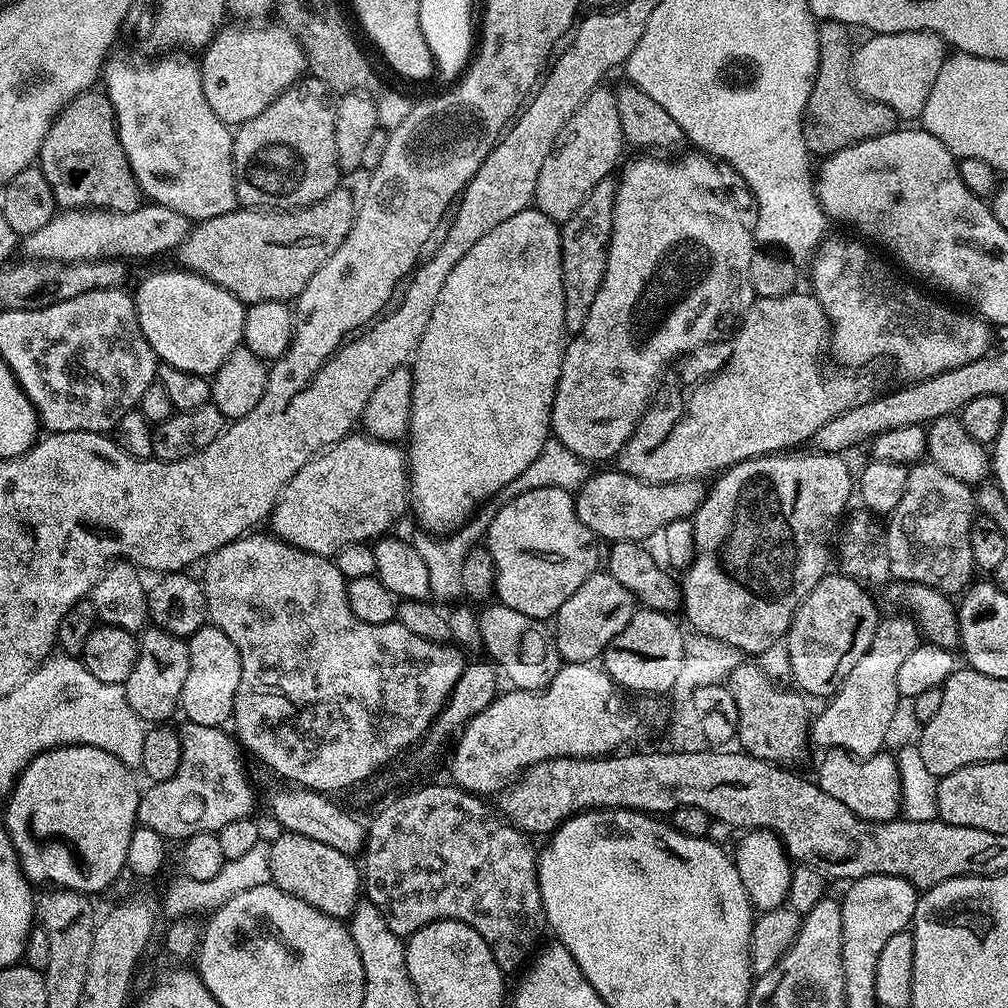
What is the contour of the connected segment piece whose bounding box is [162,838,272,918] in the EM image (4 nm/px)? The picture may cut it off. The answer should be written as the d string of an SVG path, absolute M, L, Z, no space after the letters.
M261 838L247 854L242 854L242 858L225 860L222 870L218 870L218 875L209 878L207 882L194 882L187 878L179 878L180 880L174 881L164 894L163 915L165 912L168 918L196 918L199 917L199 912L211 914L226 902L230 902L230 898L242 894L245 890L255 890L257 886L272 883L270 852L271 843Z

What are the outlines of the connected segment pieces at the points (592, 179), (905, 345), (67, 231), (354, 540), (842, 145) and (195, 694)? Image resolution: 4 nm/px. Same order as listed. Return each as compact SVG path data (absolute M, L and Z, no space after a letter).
M607 86L596 88L581 102L578 110L574 110L557 136L550 154L546 154L546 162L542 162L542 171L538 174L534 207L551 220L568 220L570 214L586 202L586 194L590 194L598 182L609 179L617 171L624 150L626 143L618 116L616 92Z
M825 239L811 261L810 291L818 298L826 314L830 329L830 352L841 360L841 365L859 369L861 366L871 365L868 363L879 356L896 356L896 368L905 376L905 381L915 382L925 380L927 376L937 376L946 370L954 370L958 366L966 366L966 362L974 362L989 355L988 343L994 340L994 336L993 333L992 336L988 333L988 321L981 320L971 311L959 312L956 308L947 308L946 305L923 296L918 289L911 288L904 280L899 280L871 252L873 249L867 243L856 240Z
M141 203L140 207L129 212L109 212L106 208L70 208L53 216L42 230L34 230L30 237L32 244L31 259L57 260L73 264L79 260L99 260L101 258L125 258L124 256L160 256L163 252L177 249L187 238L190 221L178 210L170 210L161 204Z
M349 434L337 444L329 444L323 452L313 456L282 490L279 500L272 507L271 531L279 540L293 544L303 552L315 556L335 557L342 546L363 544L383 537L400 515L410 508L408 483L408 458L405 449L391 440L375 440L367 434Z
M836 20L823 21L818 27L818 74L804 111L804 141L813 157L833 156L838 150L846 150L863 140L878 138L887 132L894 132L898 127L898 118L890 106L882 106L882 102L874 102L866 98L852 84L852 53L854 51L853 33L849 25L840 24Z
M210 622L187 637L188 669L186 683L182 686L179 711L184 712L183 719L190 723L211 728L224 728L231 721L234 710L234 694L238 690L238 682L242 678L242 662L238 658L238 650L222 630L218 630Z

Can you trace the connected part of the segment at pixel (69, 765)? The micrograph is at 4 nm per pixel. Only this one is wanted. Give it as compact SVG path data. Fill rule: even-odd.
M81 744L38 754L22 769L10 789L2 822L8 828L20 868L29 882L93 894L106 891L120 875L125 875L126 850L130 847L130 834L138 827L136 815L142 795L141 785L136 785L132 776L133 769L114 758L114 754Z

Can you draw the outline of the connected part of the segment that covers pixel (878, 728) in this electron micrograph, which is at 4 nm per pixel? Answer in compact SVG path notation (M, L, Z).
M885 615L881 619L866 654L862 654L862 658L858 658L857 664L850 669L850 674L846 674L840 689L834 695L827 697L825 704L828 705L817 716L815 713L810 724L810 740L815 747L817 744L820 750L841 748L842 751L849 752L857 758L875 756L885 747L886 730L889 728L890 721L893 720L896 707L902 701L898 690L898 669L902 667L902 661L922 643L920 629L917 628L915 620L911 615L900 615L904 616Z

